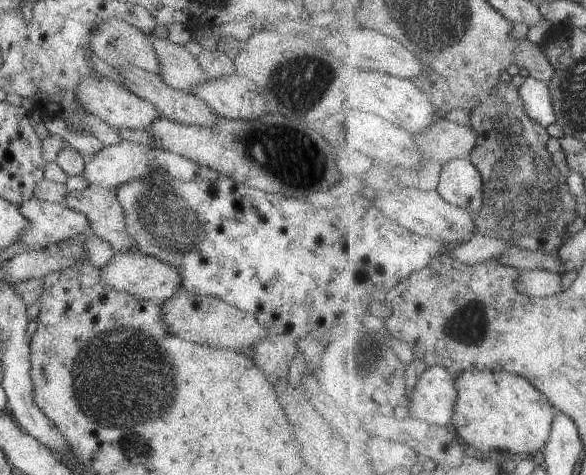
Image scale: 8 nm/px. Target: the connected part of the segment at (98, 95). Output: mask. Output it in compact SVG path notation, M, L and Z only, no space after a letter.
M87 76L81 78L81 82L75 88L75 100L83 106L83 110L93 114L103 120L107 126L121 130L147 130L151 126L151 122L155 118L159 118L160 114L145 100L141 100L135 96L130 90L127 90L123 85L119 85L117 80L111 80L107 77Z

